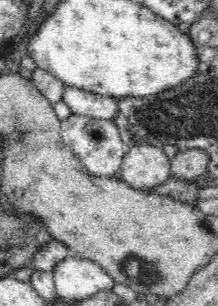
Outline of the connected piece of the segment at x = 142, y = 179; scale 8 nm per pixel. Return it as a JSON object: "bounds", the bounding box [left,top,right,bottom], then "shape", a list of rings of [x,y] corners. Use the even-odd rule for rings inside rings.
{"bounds":[118,142,171,190],"shape":[[[139,142],[125,151],[118,173],[128,186],[148,190],[171,176],[171,160],[162,147]]]}

